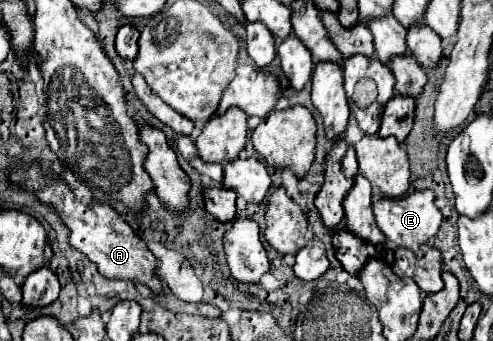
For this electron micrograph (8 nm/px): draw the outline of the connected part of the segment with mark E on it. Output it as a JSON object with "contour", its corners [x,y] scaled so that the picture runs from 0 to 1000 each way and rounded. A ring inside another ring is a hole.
{"contour":[[[862,554],[862,560],[842,560],[842,566],[834,566],[826,578],[813,578],[813,584],[777,578],[777,584],[757,595],[757,625],[761,625],[765,660],[777,677],[777,689],[793,707],[793,718],[834,730],[846,754],[854,754],[854,730],[850,724],[858,713],[866,713],[874,695],[886,689],[886,677],[895,666],[895,648],[899,648],[899,630],[882,607],[878,584],[882,584],[878,560]]]}

